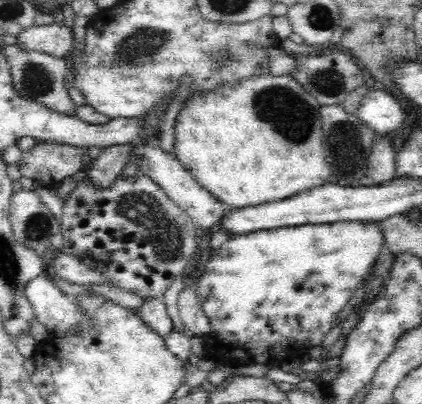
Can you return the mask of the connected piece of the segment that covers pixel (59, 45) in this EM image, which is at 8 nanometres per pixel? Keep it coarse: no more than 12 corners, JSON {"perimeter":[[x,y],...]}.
{"perimeter":[[55,22],[28,27],[18,48],[44,51],[67,61],[73,29]]}

